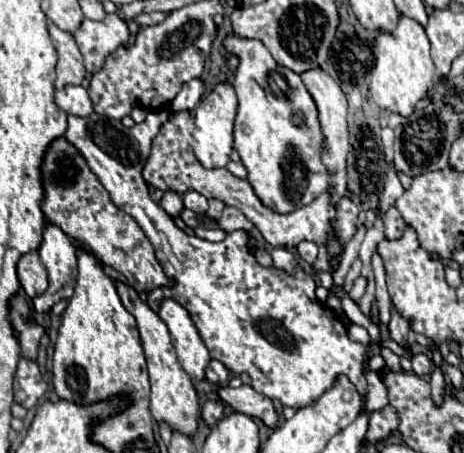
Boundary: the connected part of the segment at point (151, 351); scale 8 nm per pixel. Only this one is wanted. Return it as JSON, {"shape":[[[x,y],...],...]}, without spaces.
{"shape":[[[113,280],[117,294],[123,302],[123,306],[135,316],[137,320],[137,328],[141,334],[141,344],[145,350],[145,358],[147,358],[147,368],[149,368],[149,380],[151,380],[151,414],[157,422],[167,422],[173,428],[177,428],[179,432],[185,432],[187,436],[191,436],[197,430],[197,420],[199,420],[199,400],[197,400],[197,392],[193,388],[193,382],[189,378],[189,374],[181,368],[175,348],[171,344],[171,334],[165,326],[165,322],[147,306],[147,302],[143,302],[139,298],[139,294],[123,282]]]}

